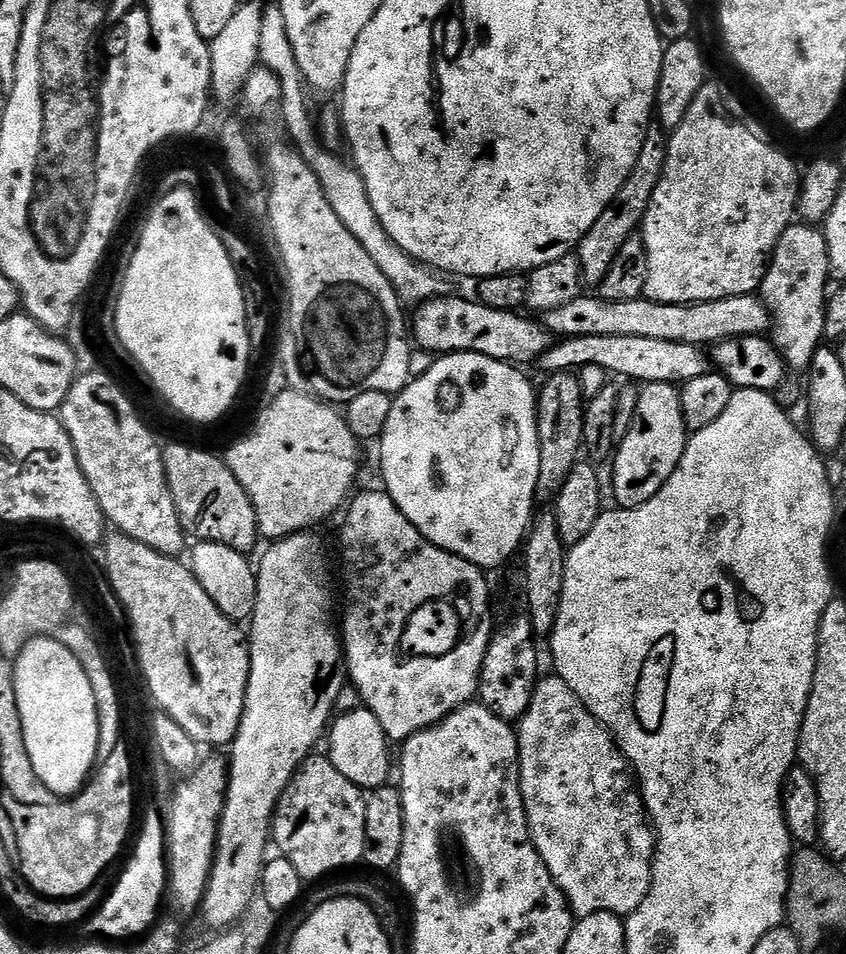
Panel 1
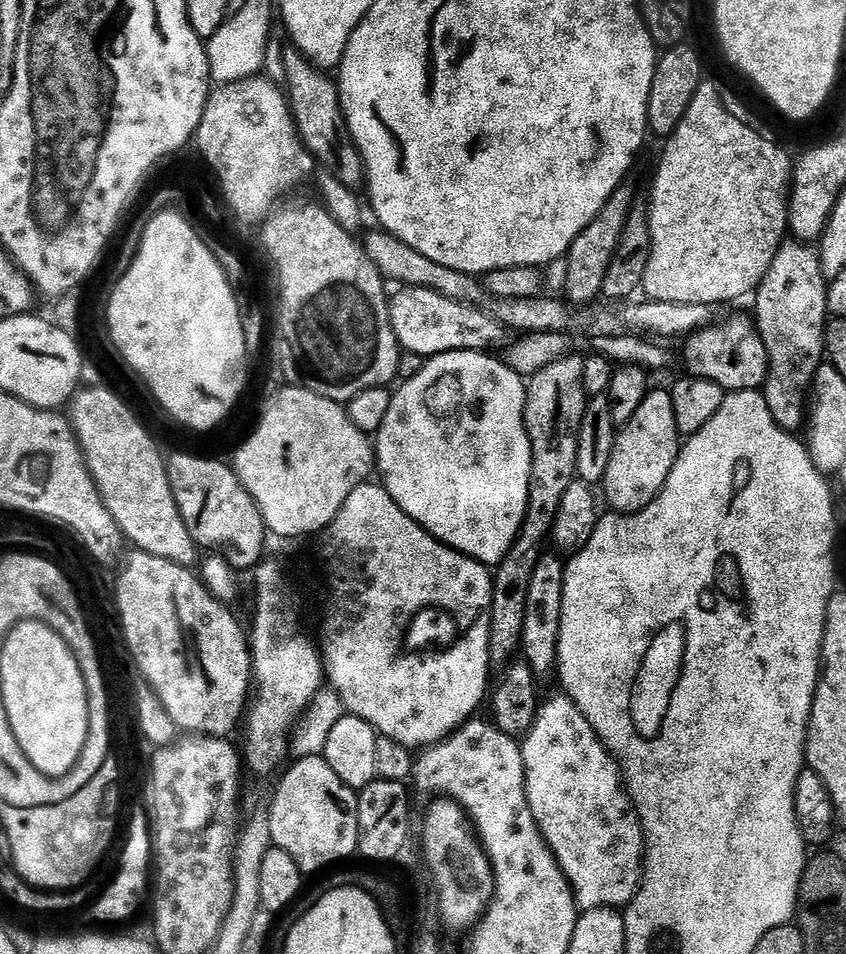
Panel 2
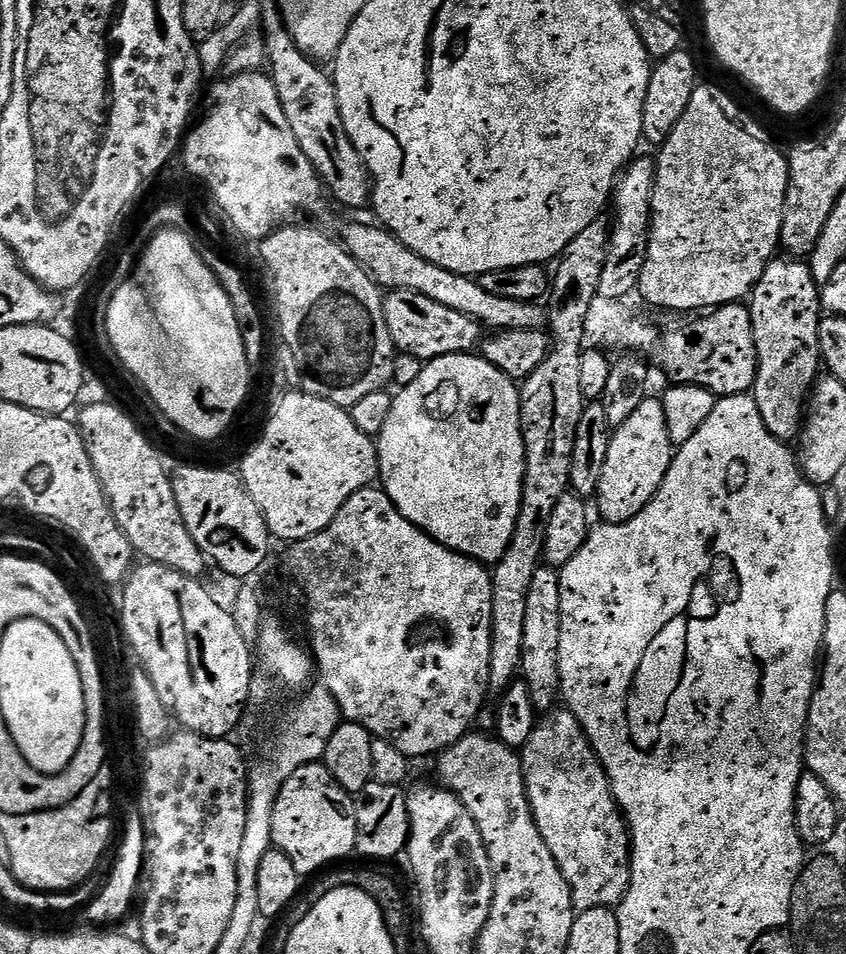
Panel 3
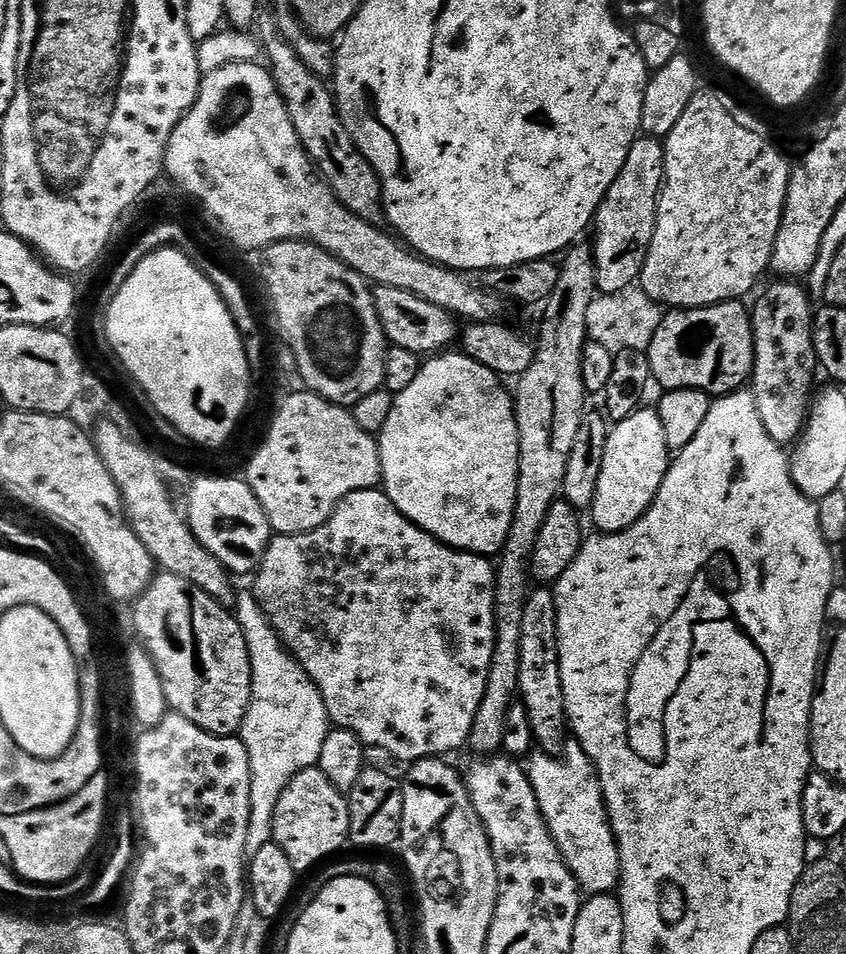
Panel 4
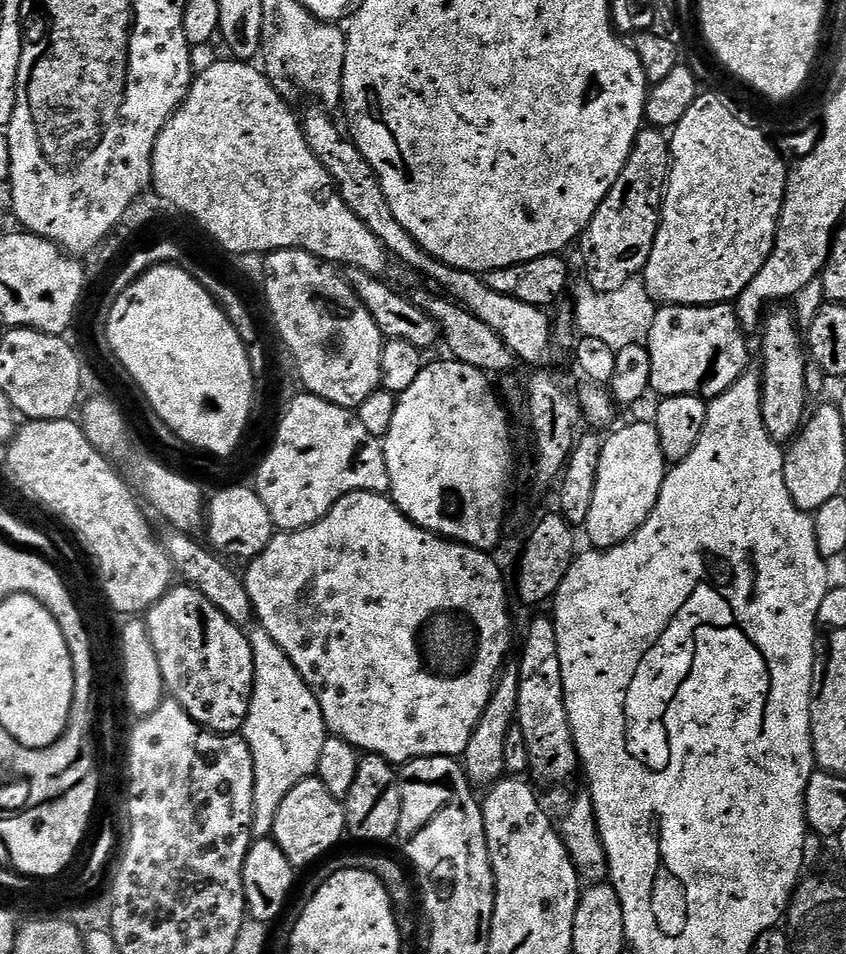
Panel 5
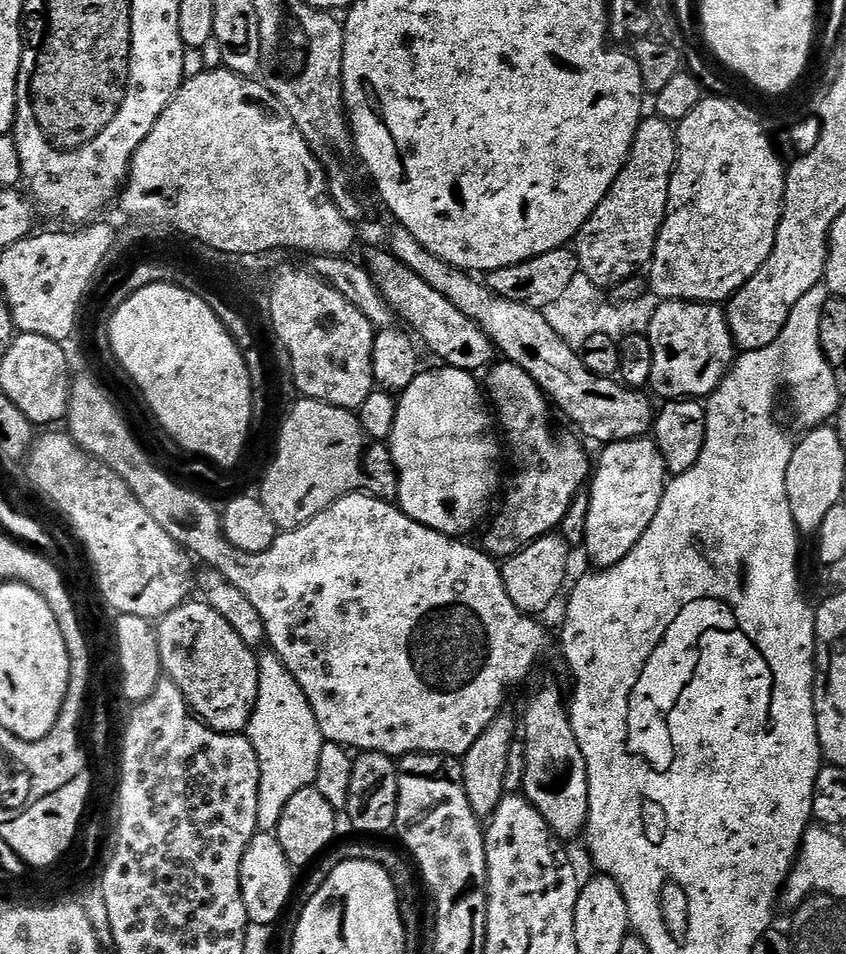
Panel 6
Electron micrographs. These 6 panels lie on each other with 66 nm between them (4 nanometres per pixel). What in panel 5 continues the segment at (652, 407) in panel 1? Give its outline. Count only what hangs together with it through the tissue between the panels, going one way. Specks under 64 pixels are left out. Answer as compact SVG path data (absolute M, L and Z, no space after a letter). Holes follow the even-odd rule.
M655 423L628 424L620 428L611 437L605 439L602 454L598 462L598 483L594 486L594 503L590 506L590 518L586 518L583 531L588 531L588 540L593 549L613 548L626 538L630 538L650 518L658 502L658 494L664 485L666 461L662 454L662 442L658 442L658 430Z

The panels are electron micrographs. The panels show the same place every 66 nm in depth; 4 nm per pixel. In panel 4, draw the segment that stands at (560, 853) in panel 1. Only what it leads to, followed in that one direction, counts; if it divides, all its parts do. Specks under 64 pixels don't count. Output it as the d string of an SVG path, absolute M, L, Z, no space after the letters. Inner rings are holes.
M572 742L563 749L562 754L549 754L543 750L533 751L527 757L526 771L529 782L534 786L534 794L538 798L542 818L566 866L574 874L581 893L588 896L607 896L615 893L620 886L620 851L612 829L612 820L608 817L608 807L600 785L600 775L596 773L594 762L584 753L580 744Z

